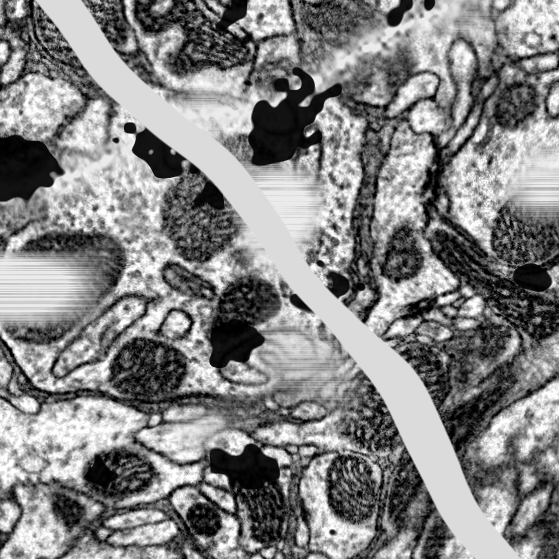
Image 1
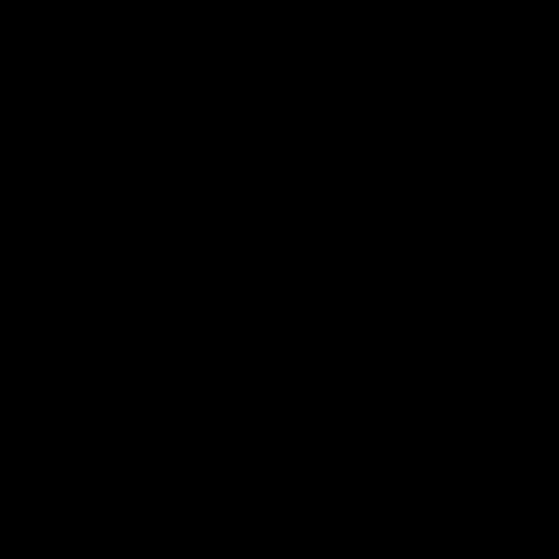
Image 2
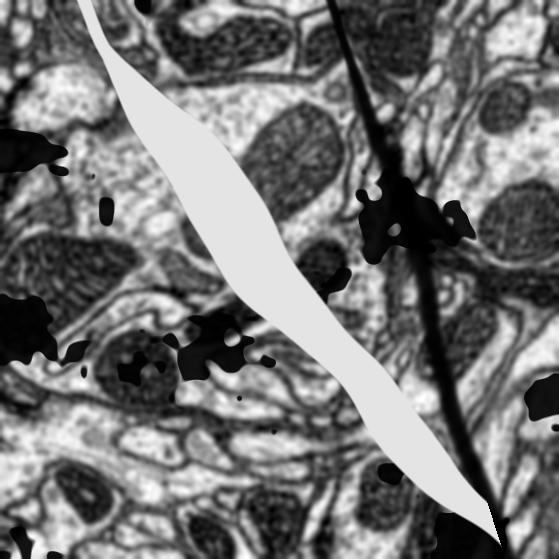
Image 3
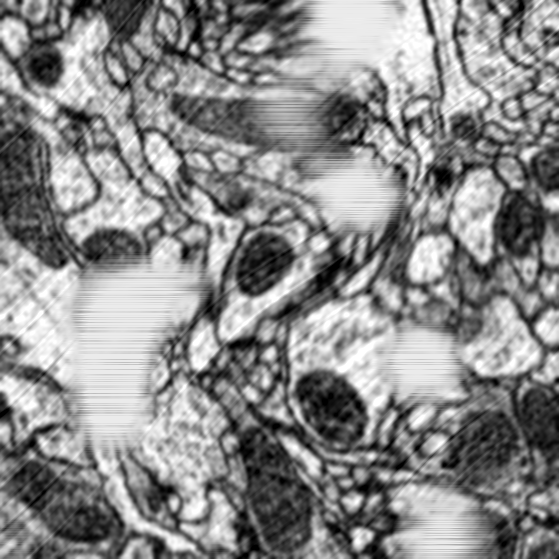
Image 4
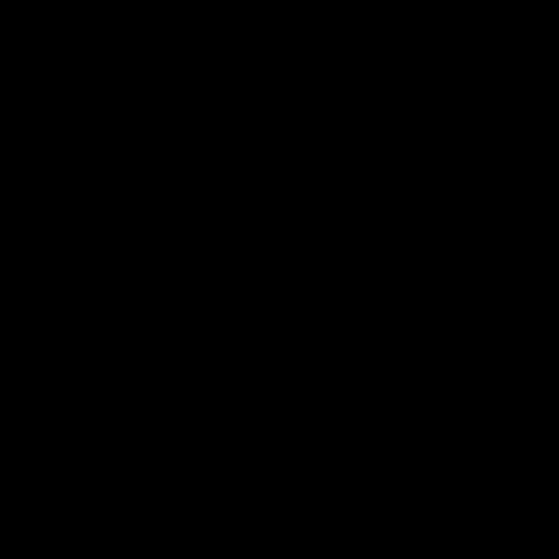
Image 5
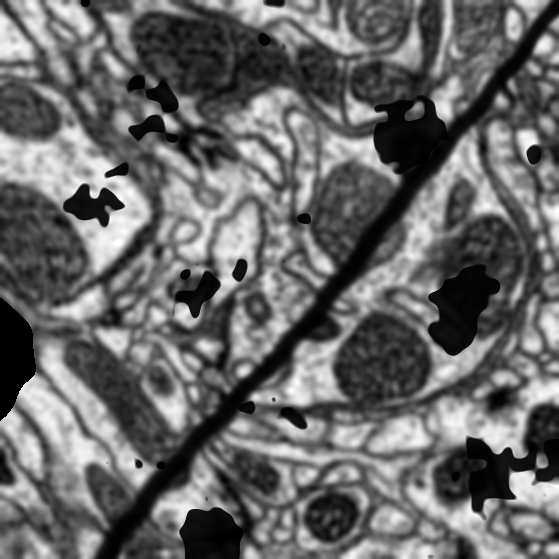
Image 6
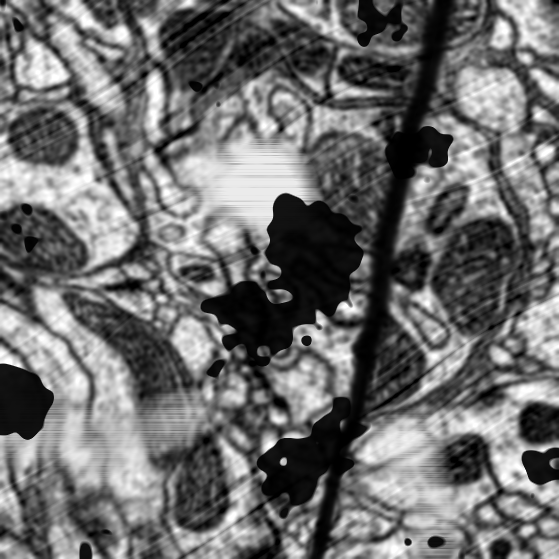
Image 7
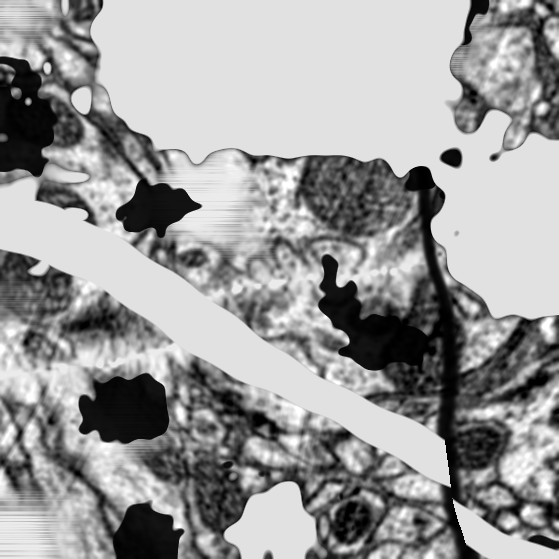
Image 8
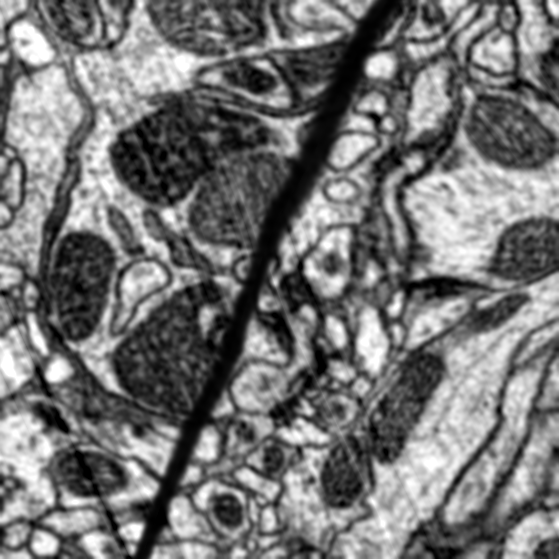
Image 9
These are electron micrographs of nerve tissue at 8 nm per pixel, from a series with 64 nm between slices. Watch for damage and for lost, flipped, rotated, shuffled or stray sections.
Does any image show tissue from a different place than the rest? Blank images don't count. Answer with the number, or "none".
4

